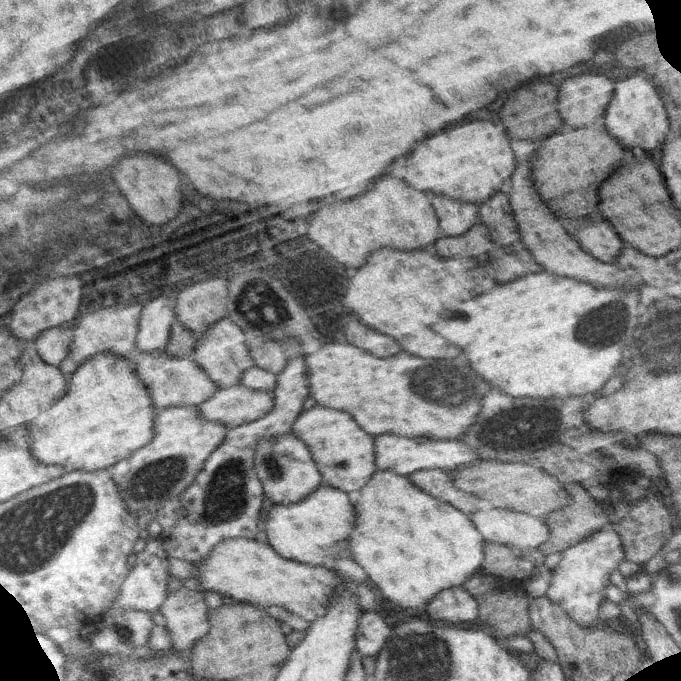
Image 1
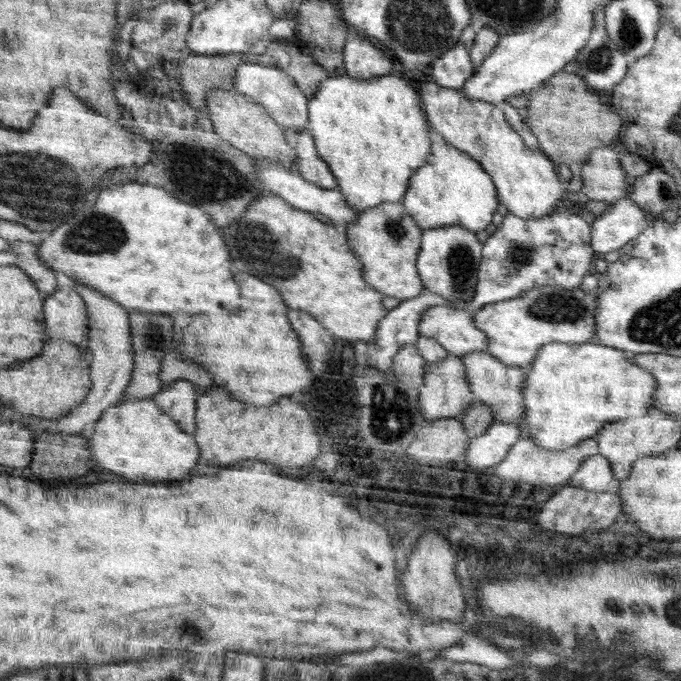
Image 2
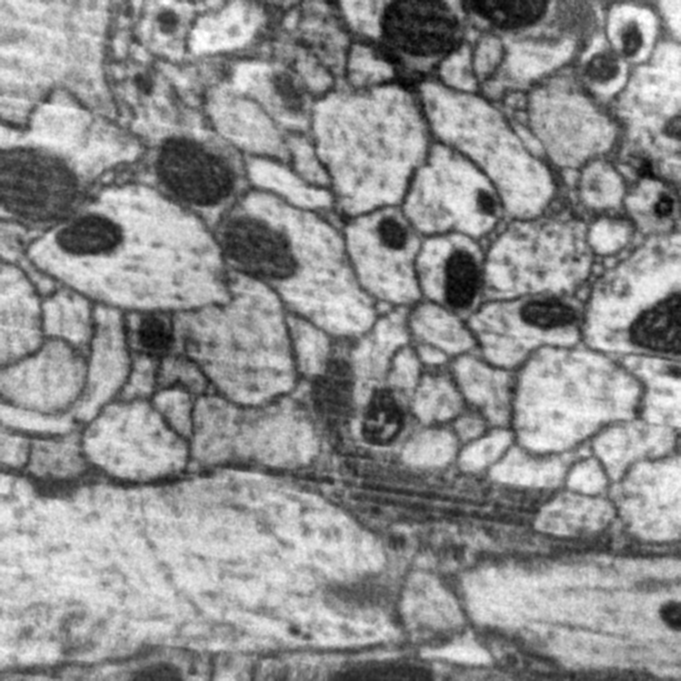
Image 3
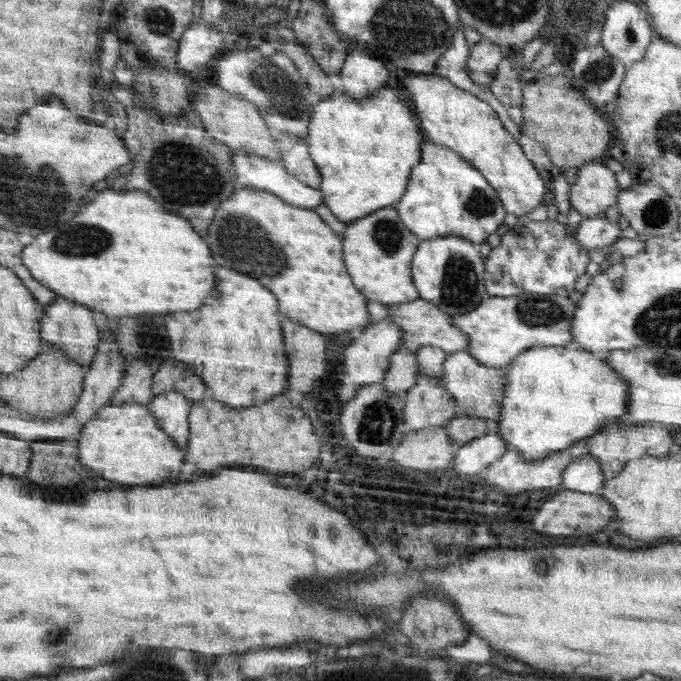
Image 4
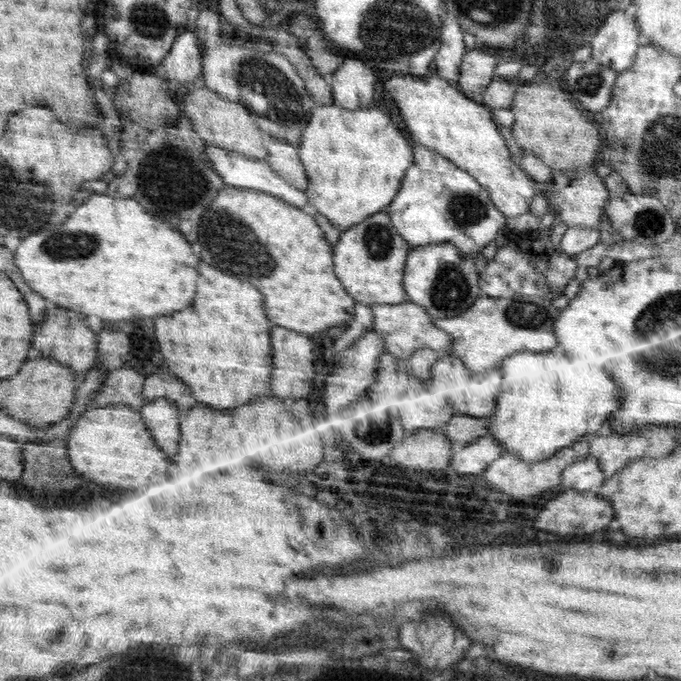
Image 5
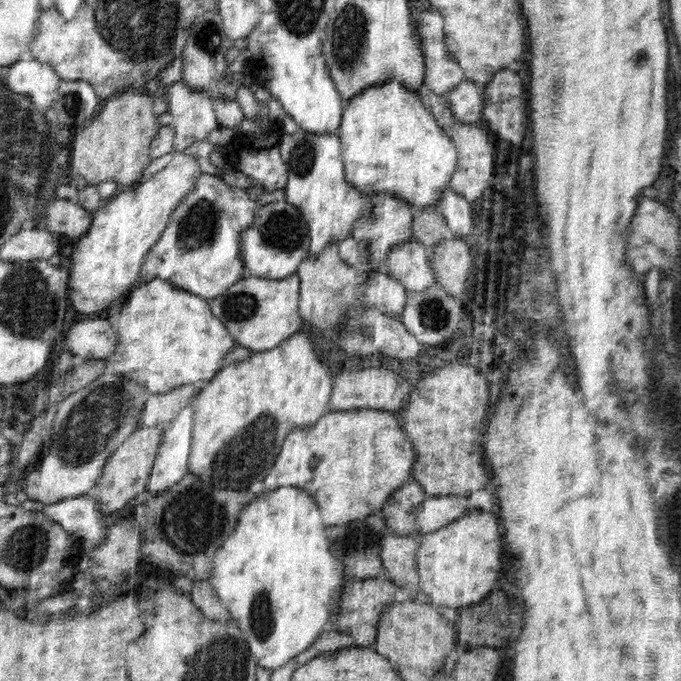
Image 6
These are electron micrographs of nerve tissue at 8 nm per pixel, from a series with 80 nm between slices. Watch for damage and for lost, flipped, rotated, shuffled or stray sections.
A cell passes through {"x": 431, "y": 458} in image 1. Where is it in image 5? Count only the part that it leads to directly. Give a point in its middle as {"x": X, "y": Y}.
{"x": 252, "y": 174}

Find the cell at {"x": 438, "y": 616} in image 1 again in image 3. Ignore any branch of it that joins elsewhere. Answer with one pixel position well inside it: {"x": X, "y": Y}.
{"x": 364, "y": 69}

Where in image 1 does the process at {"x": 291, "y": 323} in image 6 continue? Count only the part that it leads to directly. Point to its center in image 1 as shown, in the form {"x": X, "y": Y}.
{"x": 342, "y": 453}

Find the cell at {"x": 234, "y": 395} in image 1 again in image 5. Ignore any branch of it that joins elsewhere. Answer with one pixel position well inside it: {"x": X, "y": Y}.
{"x": 407, "y": 328}

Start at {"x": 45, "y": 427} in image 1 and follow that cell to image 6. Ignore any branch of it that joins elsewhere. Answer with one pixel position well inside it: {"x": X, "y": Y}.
{"x": 389, "y": 141}

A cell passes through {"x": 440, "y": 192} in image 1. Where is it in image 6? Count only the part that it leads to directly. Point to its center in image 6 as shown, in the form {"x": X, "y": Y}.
{"x": 458, "y": 563}

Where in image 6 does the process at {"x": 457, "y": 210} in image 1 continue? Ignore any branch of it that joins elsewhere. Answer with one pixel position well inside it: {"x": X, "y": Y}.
{"x": 434, "y": 512}

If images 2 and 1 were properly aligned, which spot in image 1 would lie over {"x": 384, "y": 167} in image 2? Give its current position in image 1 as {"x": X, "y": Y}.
{"x": 384, "y": 514}

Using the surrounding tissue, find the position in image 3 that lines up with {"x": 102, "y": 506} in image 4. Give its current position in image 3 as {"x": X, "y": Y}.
{"x": 100, "y": 503}

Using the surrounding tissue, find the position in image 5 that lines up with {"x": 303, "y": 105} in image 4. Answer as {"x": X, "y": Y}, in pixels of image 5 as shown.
{"x": 297, "y": 107}

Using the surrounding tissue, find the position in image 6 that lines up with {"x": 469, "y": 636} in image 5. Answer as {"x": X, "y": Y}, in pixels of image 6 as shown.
{"x": 630, "y": 201}

